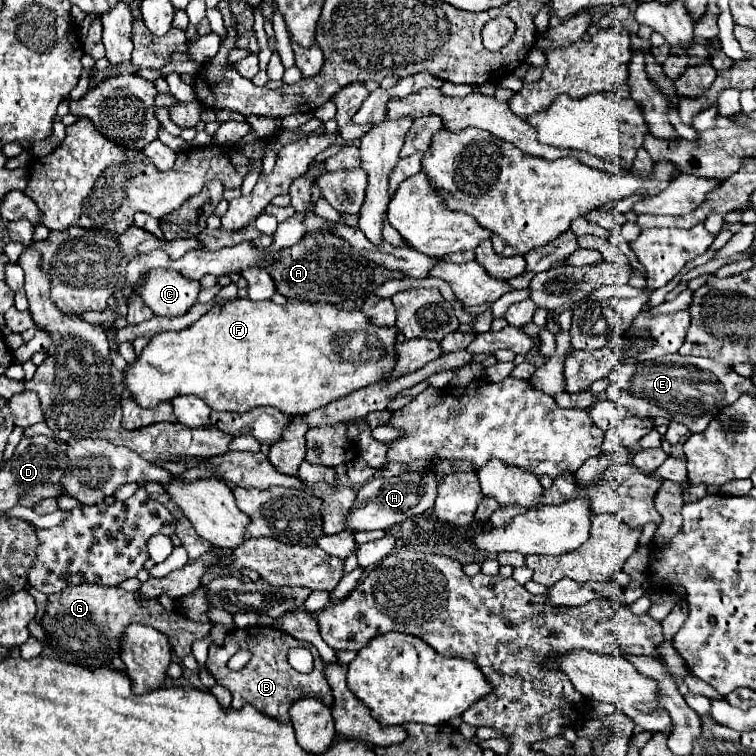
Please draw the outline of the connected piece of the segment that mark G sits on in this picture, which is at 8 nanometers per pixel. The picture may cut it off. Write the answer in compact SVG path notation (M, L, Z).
M98 584L70 586L60 594L52 594L48 600L50 604L42 620L48 648L52 648L60 660L86 668L110 666L112 658L120 656L122 632L130 624L144 624L162 630L162 634L166 634L170 640L172 654L180 660L188 656L192 652L192 644L206 638L214 626L212 622L194 622L178 610L166 610L158 600L146 600L142 606L138 602L138 592L106 588Z

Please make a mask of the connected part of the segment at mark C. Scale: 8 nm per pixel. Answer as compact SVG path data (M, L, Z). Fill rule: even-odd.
M150 270L138 284L140 298L156 316L182 316L196 302L200 282L174 270Z

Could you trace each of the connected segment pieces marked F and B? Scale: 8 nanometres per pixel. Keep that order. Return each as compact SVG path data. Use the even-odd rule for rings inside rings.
M232 298L228 300L224 306L214 306L210 312L206 312L200 320L196 320L192 326L178 330L178 332L158 332L150 338L150 342L146 344L146 348L142 350L140 356L136 356L136 360L124 370L124 378L122 378L122 386L130 392L130 396L136 400L138 406L142 408L154 408L160 402L170 402L174 396L180 394L194 394L200 400L204 400L212 410L228 410L228 412L246 412L250 408L256 406L272 406L278 408L282 412L288 414L306 414L312 412L316 408L326 406L328 402L342 398L354 390L360 390L368 384L374 384L374 380L380 380L382 376L386 376L394 362L396 362L396 352L394 352L394 344L396 344L396 328L378 328L372 326L364 314L360 310L340 310L340 306L332 304L290 304L284 305L274 304L272 300L266 302L252 302L248 298Z
M252 626L252 628L244 628L244 630L230 630L226 634L226 642L224 646L210 646L208 650L208 660L206 660L206 670L210 670L214 674L214 678L218 680L218 684L226 686L234 700L232 700L232 708L240 710L246 704L252 704L258 712L276 718L278 722L288 722L288 710L294 702L310 696L310 698L318 698L322 700L326 706L332 708L334 696L332 696L332 688L326 680L324 674L324 662L320 660L318 650L308 644L308 642L300 642L296 638L292 638L290 634L278 630L278 628L266 628L266 626ZM292 648L308 648L314 656L314 670L310 674L300 674L296 672L290 664L288 664L288 652ZM240 650L248 650L252 652L250 662L240 670L240 672L232 672L228 668L228 660L232 654L240 652Z

